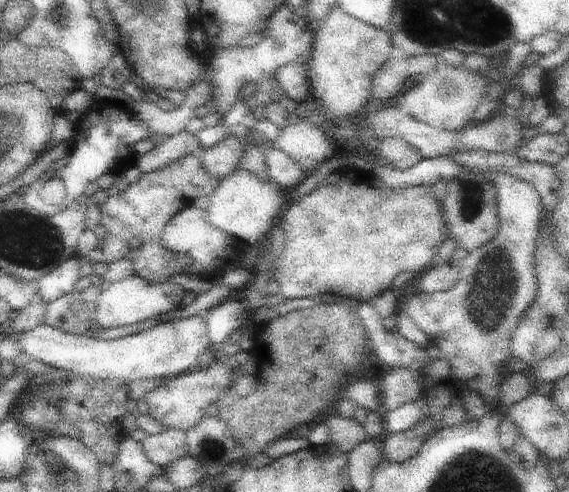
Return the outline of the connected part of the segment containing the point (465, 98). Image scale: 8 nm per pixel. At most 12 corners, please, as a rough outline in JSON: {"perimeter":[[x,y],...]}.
{"perimeter":[[464,65],[436,69],[400,101],[410,117],[464,131],[488,81]]}

